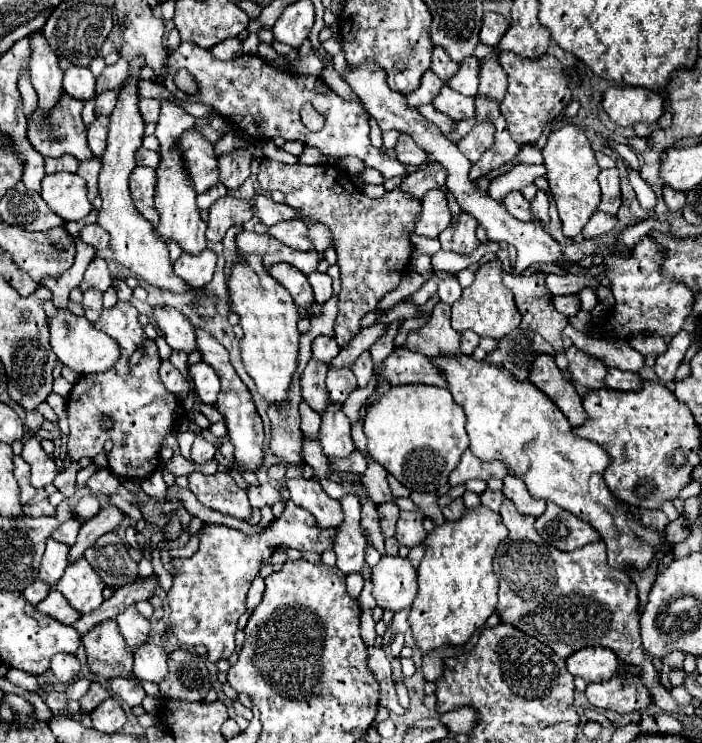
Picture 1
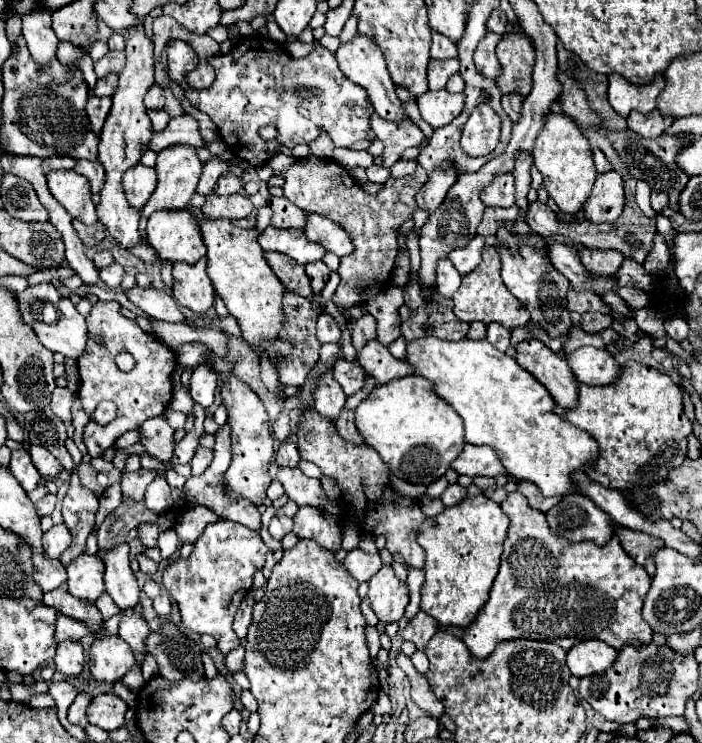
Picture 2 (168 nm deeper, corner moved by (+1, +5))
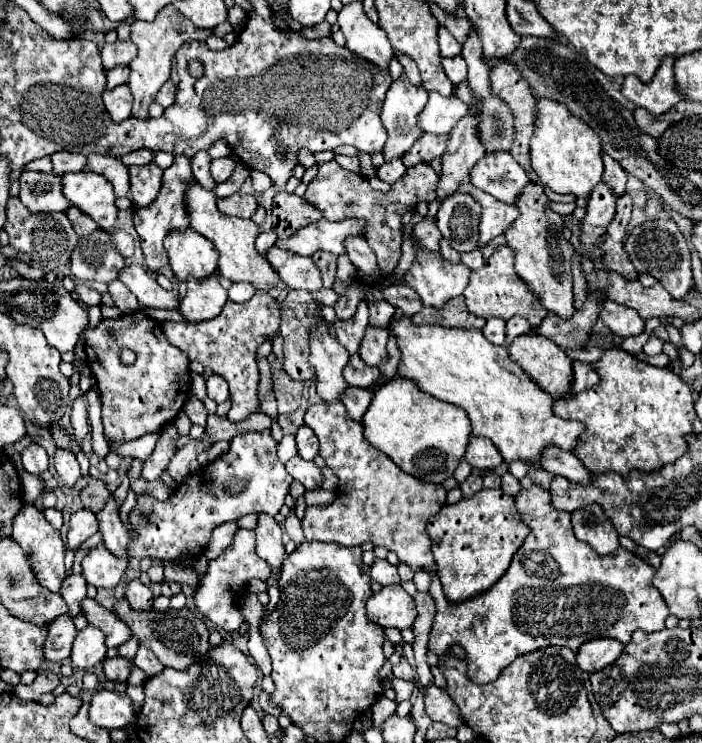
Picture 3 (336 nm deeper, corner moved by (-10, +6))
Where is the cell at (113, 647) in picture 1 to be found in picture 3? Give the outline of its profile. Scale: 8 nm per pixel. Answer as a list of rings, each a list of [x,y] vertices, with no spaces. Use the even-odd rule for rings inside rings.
[[[116,655],[114,659],[104,659],[104,675],[110,681],[126,681],[130,673],[130,661]]]

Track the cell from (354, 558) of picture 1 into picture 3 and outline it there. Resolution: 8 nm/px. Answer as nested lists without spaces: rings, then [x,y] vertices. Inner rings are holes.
[[[376,559],[370,565],[370,577],[372,581],[380,583],[380,585],[392,585],[392,583],[400,583],[398,571],[394,565],[390,565],[386,559]]]

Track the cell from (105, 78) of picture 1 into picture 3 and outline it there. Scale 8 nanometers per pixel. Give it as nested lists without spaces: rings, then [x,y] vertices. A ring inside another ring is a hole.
[[[116,41],[112,45],[102,47],[102,65],[106,71],[116,65],[128,65],[136,57],[136,45],[132,41]]]

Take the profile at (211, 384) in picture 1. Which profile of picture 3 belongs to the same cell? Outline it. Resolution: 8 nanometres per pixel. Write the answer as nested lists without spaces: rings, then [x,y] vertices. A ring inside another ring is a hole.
[[[212,375],[206,381],[206,387],[208,387],[208,397],[214,399],[216,403],[224,403],[228,399],[228,383],[220,375]]]

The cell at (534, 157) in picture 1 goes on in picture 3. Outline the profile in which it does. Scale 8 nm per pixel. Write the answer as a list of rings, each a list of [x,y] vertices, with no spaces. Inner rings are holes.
[[[456,193],[440,203],[436,227],[458,253],[474,251],[480,241],[480,203],[470,193]]]

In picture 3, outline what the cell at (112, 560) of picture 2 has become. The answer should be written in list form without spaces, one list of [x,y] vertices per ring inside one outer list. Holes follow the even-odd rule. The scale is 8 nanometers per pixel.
[[[112,497],[106,501],[106,507],[96,513],[96,517],[100,523],[100,533],[104,535],[106,549],[116,557],[128,557],[130,535],[118,517],[118,505]]]

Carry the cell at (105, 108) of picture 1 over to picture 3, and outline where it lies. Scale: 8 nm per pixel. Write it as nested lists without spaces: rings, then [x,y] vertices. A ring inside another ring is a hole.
[[[116,67],[116,69],[110,69],[110,71],[106,71],[108,89],[112,89],[112,87],[118,87],[118,85],[124,85],[124,83],[128,81],[128,73],[130,73],[130,69],[128,69],[128,67]]]

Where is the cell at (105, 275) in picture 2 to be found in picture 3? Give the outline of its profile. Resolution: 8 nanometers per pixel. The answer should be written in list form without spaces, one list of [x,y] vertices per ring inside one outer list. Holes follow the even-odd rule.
[[[104,231],[80,239],[72,253],[72,275],[78,279],[110,283],[118,279],[120,269],[124,267],[124,259],[114,251],[110,235]]]

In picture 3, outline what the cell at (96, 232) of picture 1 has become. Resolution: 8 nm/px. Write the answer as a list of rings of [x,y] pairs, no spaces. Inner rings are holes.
[[[68,207],[66,215],[68,215],[68,219],[72,221],[72,227],[76,229],[76,235],[78,235],[78,237],[88,237],[92,231],[98,231],[98,229],[100,229],[88,215],[84,215],[84,213],[82,213],[80,209],[76,209],[76,207]]]

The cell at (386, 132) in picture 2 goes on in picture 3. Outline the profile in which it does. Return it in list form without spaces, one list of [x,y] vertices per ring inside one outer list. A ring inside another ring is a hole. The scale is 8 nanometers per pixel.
[[[408,79],[394,81],[386,93],[382,105],[382,125],[388,131],[388,141],[384,147],[384,159],[392,161],[402,157],[418,137],[422,137],[422,129],[418,127],[418,115],[428,101],[428,93],[424,87],[414,87]]]

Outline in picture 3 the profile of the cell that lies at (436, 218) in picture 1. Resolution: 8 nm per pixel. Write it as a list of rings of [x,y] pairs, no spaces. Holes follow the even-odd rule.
[[[466,81],[456,87],[456,97],[460,97],[464,103],[468,103],[470,111],[464,119],[458,121],[458,125],[450,133],[448,149],[442,155],[442,171],[440,171],[440,183],[438,183],[438,199],[444,201],[446,197],[454,195],[462,183],[470,183],[470,171],[484,157],[484,147],[476,137],[476,115],[472,113],[472,105],[476,99],[470,89],[466,87]]]

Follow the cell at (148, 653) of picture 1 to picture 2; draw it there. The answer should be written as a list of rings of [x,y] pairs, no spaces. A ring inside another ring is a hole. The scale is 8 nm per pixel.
[[[133,608],[121,610],[121,622],[119,622],[119,636],[133,648],[145,652],[145,638],[149,636],[149,626],[141,614],[137,614]]]

